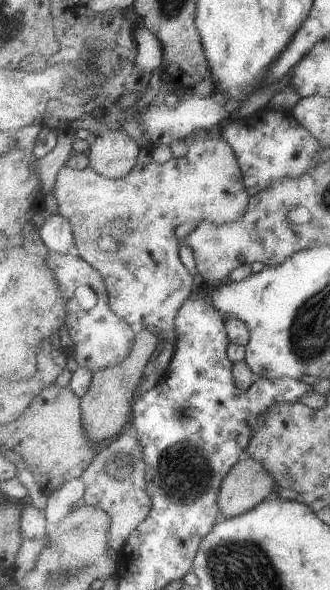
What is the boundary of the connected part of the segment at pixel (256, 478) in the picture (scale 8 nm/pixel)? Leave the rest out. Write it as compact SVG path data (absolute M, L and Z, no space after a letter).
M253 457L239 460L223 480L219 507L225 520L247 513L275 495L275 477Z

